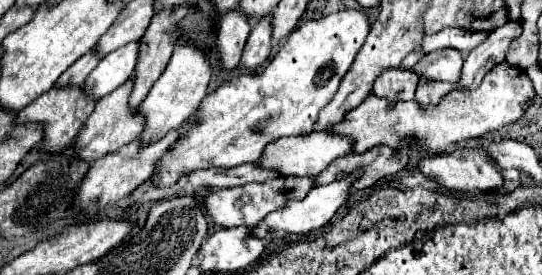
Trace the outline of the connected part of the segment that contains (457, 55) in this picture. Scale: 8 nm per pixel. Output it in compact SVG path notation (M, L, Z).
M437 49L427 53L413 69L421 77L433 77L437 81L449 81L457 83L461 79L461 69L463 69L463 55L457 49Z

